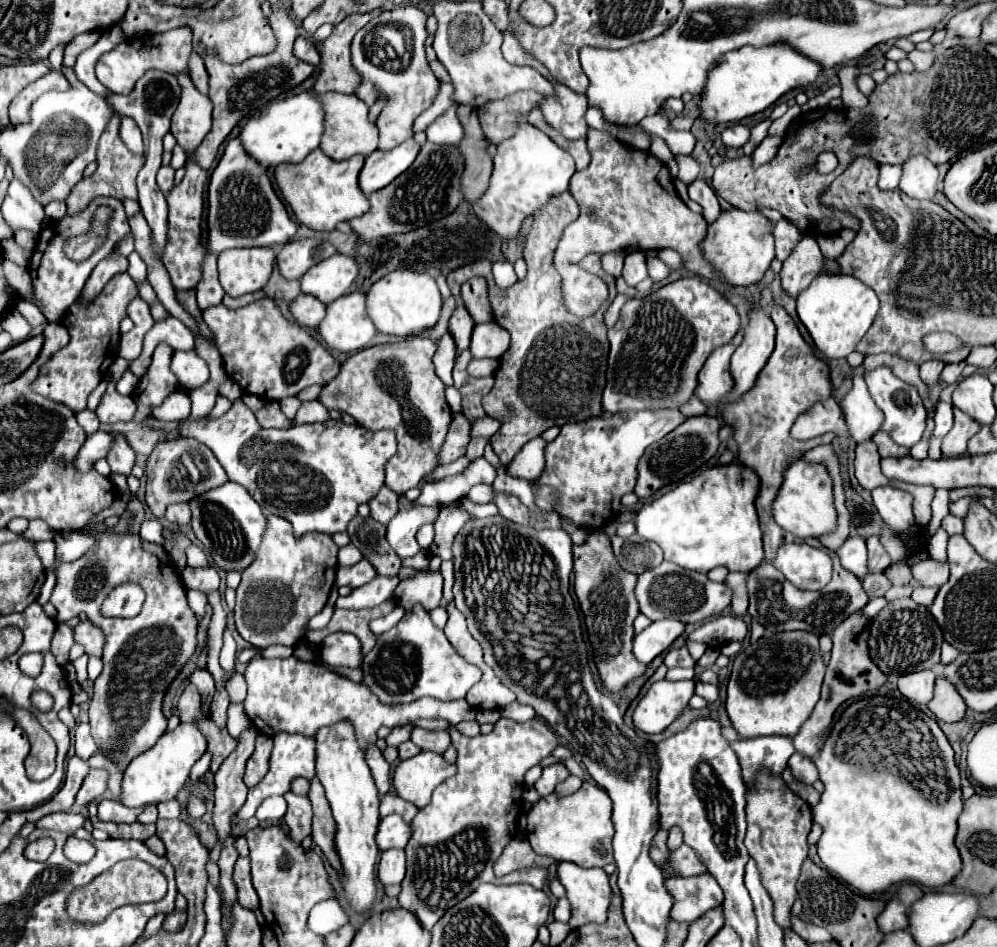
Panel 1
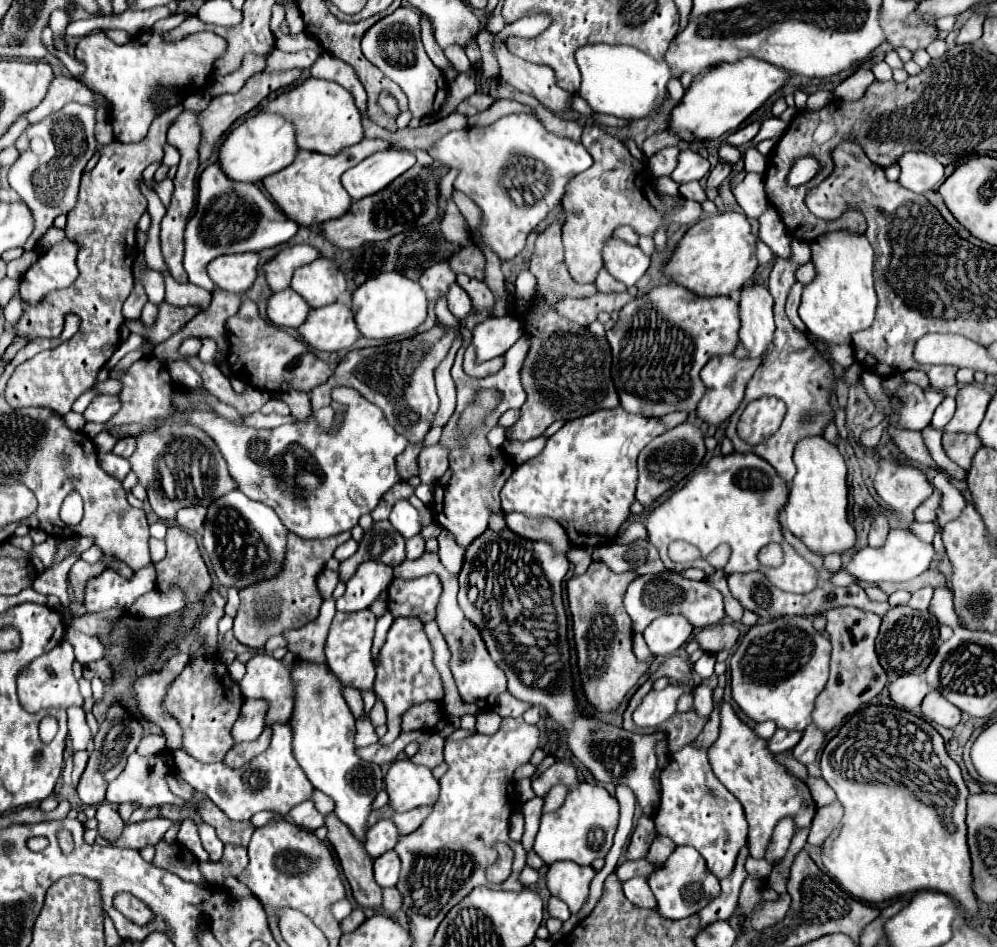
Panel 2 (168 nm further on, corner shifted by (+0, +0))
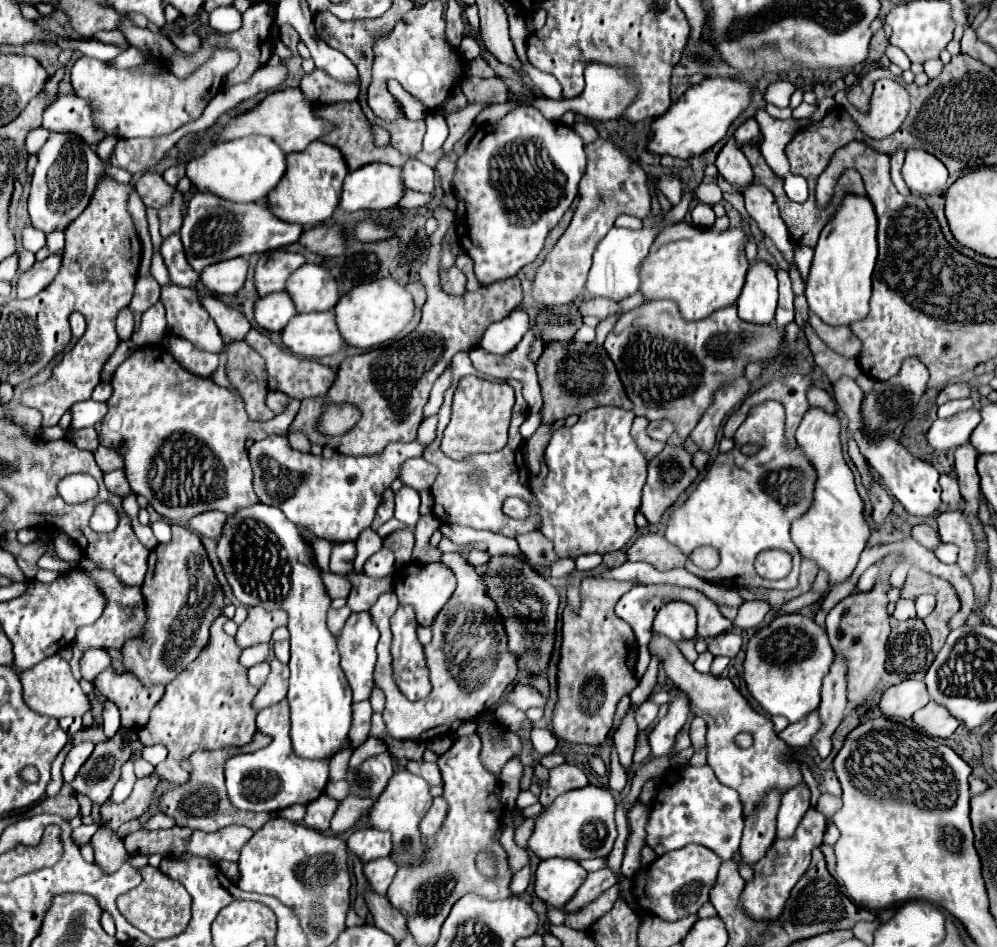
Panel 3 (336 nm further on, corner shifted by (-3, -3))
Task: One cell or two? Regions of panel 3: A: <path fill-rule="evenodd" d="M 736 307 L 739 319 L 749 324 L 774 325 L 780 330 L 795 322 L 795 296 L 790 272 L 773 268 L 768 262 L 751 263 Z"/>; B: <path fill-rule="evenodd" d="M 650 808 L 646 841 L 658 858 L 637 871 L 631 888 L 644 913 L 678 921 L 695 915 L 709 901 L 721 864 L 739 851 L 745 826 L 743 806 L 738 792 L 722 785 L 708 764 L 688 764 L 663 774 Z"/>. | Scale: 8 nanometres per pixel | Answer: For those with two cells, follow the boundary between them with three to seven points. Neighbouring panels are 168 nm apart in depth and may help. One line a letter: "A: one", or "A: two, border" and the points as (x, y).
A: two, border (777, 269), (778, 298), (774, 311), (774, 324)
B: two, border (658, 856), (668, 850), (686, 846), (690, 843), (697, 843), (709, 848), (722, 862)

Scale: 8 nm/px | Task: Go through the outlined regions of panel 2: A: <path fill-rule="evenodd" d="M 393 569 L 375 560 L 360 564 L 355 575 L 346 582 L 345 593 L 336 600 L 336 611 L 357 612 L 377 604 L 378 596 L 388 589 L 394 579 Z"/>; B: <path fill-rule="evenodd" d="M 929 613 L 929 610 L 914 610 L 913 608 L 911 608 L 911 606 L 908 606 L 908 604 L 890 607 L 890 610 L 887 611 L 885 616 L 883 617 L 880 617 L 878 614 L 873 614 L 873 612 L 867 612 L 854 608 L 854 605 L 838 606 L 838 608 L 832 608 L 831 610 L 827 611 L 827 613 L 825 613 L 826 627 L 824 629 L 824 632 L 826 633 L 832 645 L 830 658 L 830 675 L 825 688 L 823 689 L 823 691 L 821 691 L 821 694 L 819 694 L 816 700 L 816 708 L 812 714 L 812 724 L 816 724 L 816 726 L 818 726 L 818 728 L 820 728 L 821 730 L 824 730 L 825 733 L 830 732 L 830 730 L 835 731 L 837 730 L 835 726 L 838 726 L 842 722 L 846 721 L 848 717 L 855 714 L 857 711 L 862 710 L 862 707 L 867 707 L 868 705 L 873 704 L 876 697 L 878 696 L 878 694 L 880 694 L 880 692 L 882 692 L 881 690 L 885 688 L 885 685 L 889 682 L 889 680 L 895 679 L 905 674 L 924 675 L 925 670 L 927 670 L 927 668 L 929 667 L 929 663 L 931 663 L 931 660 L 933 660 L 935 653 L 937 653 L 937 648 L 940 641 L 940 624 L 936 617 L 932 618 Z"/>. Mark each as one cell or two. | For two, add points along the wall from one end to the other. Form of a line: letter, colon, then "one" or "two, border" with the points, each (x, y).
A: one
B: two, border (882, 617), (879, 631), (875, 638), (875, 650), (880, 666), (889, 679)

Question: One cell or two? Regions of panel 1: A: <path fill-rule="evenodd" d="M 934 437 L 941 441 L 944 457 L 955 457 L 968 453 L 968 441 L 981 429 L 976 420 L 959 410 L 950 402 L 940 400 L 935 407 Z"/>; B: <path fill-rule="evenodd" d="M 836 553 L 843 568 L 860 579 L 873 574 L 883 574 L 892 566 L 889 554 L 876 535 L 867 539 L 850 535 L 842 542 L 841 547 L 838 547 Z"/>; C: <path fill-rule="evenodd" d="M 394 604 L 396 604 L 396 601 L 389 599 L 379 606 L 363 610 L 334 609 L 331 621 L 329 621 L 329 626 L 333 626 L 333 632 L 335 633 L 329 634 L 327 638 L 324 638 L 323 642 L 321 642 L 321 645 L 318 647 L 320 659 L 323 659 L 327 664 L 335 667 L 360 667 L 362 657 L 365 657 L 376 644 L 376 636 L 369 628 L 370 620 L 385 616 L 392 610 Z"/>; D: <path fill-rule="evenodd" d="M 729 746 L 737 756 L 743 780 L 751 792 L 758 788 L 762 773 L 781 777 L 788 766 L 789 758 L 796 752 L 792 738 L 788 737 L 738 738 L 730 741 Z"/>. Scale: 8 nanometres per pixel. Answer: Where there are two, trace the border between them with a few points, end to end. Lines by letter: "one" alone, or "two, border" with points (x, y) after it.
A: two, border (952, 405), (953, 424), (941, 441)
B: two, border (866, 539), (866, 566), (869, 575)
C: two, border (335, 632), (347, 631), (352, 633), (360, 643), (360, 654), (362, 656)
D: one

